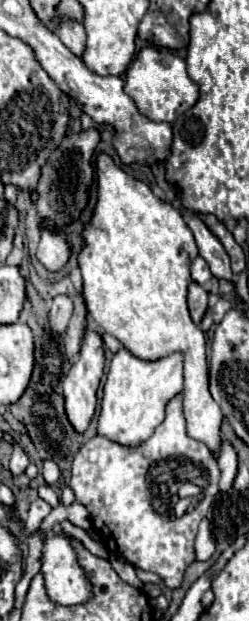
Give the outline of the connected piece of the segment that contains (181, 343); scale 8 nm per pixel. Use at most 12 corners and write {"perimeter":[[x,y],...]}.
{"perimeter":[[114,160],[82,228],[84,300],[134,356],[184,352],[192,438],[220,450],[182,214]]}

